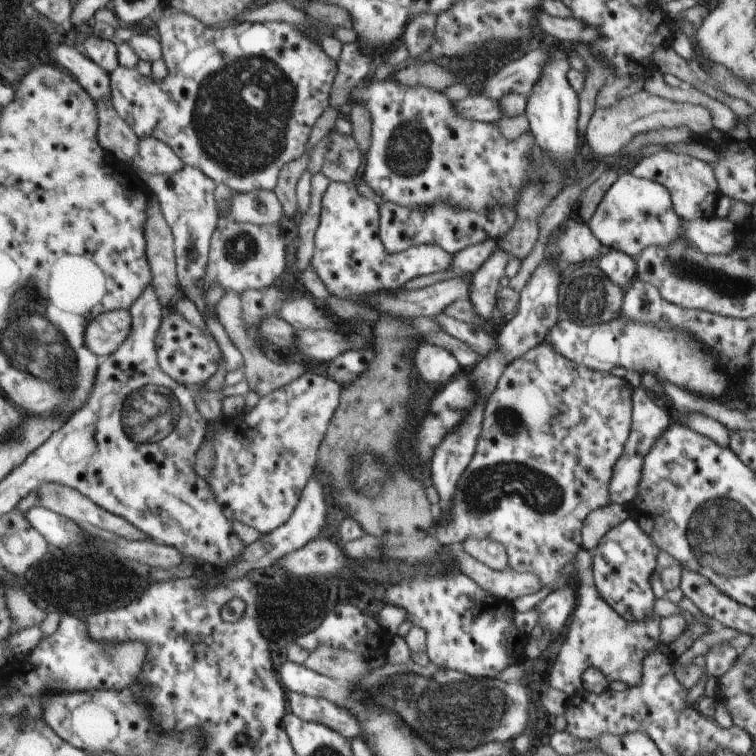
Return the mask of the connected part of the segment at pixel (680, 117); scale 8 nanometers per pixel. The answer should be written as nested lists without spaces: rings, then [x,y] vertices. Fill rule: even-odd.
[[[643,89],[636,94],[621,97],[616,104],[605,109],[594,109],[591,114],[586,129],[584,130],[583,140],[593,153],[603,160],[606,156],[616,153],[623,148],[633,136],[647,131],[657,130],[665,127],[686,126],[693,134],[705,134],[711,130],[711,116],[706,108],[690,103],[674,103],[670,100],[650,95]]]

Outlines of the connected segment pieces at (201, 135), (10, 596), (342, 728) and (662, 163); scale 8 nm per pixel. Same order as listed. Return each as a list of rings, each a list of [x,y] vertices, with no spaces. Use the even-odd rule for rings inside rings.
[[[162,6],[157,12],[156,24],[163,45],[164,62],[167,73],[162,79],[152,78],[151,75],[143,76],[136,69],[131,70],[119,65],[117,70],[110,73],[112,82],[112,101],[119,116],[133,128],[140,139],[153,137],[159,139],[167,147],[171,147],[186,165],[199,167],[208,177],[216,180],[217,184],[226,184],[235,193],[246,193],[257,190],[273,190],[277,172],[283,164],[289,160],[299,158],[307,148],[311,128],[317,122],[317,118],[329,108],[329,90],[336,73],[336,61],[329,58],[327,54],[313,40],[307,36],[307,32],[300,31],[299,27],[291,26],[287,22],[264,21],[262,23],[251,23],[244,21],[241,24],[230,24],[225,28],[209,28],[197,17],[191,16],[185,11],[175,10],[173,7]]]
[[[15,588],[6,592],[8,607],[12,614],[12,630],[10,636],[24,628],[41,626],[47,618],[47,612],[39,608],[25,590]]]
[[[293,691],[286,692],[286,699],[287,710],[301,720],[325,725],[349,740],[363,734],[356,717],[335,703]]]
[[[661,149],[656,154],[639,160],[630,173],[642,179],[658,182],[666,188],[673,210],[684,221],[713,218],[716,202],[721,194],[712,168],[706,162]]]

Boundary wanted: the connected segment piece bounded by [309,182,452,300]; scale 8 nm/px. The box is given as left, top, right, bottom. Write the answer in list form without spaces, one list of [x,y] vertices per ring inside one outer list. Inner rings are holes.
[[[330,182],[320,205],[320,219],[314,233],[314,246],[310,265],[325,284],[329,295],[351,300],[377,291],[395,291],[405,282],[425,274],[451,268],[452,255],[437,245],[420,244],[407,251],[389,253],[375,230],[377,205],[357,194],[352,182]]]

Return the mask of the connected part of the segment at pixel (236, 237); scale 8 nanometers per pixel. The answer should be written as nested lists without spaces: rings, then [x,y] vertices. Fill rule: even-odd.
[[[220,218],[212,238],[208,277],[204,287],[207,289],[217,280],[224,292],[234,290],[239,295],[248,288],[260,289],[271,285],[283,272],[285,234],[286,232],[278,227],[278,222],[258,225]]]

